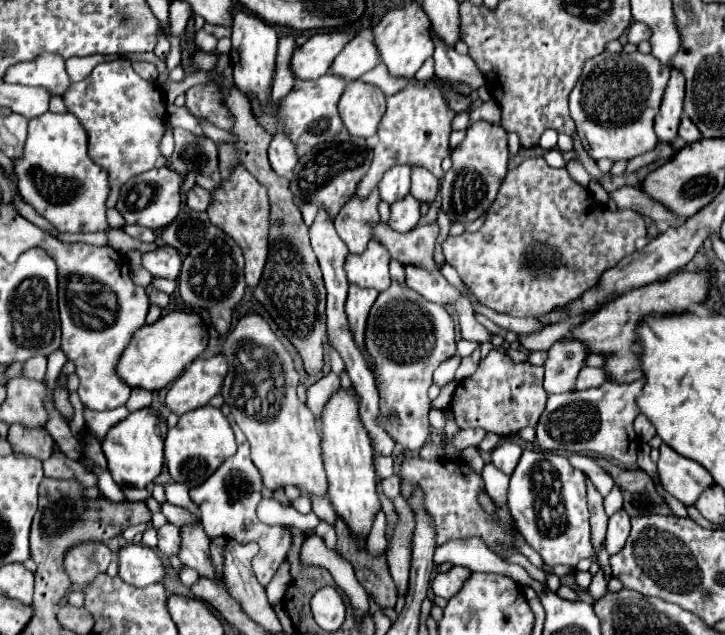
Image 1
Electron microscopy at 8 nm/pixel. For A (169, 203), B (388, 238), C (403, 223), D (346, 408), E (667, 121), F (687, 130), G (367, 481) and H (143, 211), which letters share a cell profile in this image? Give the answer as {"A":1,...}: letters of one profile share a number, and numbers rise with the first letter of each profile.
{"A":1,"B":2,"C":3,"D":4,"E":5,"F":6,"G":4,"H":1}

